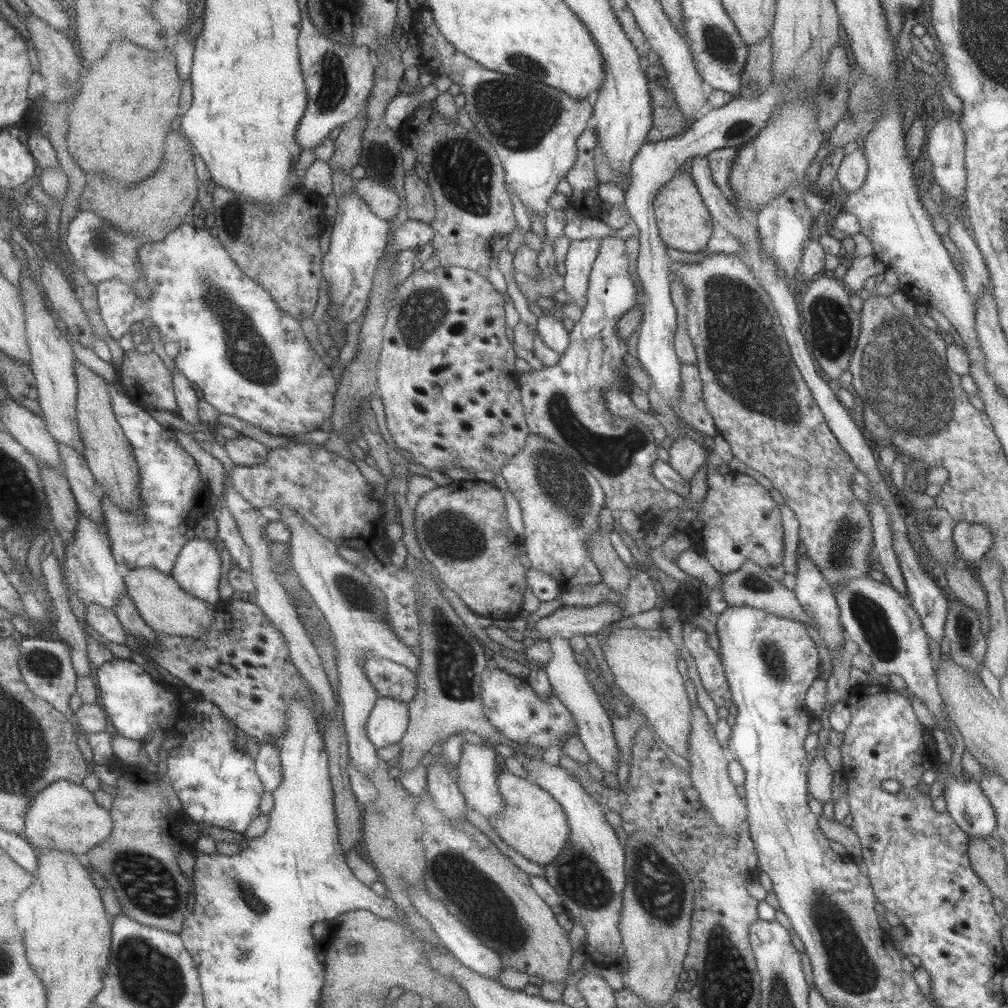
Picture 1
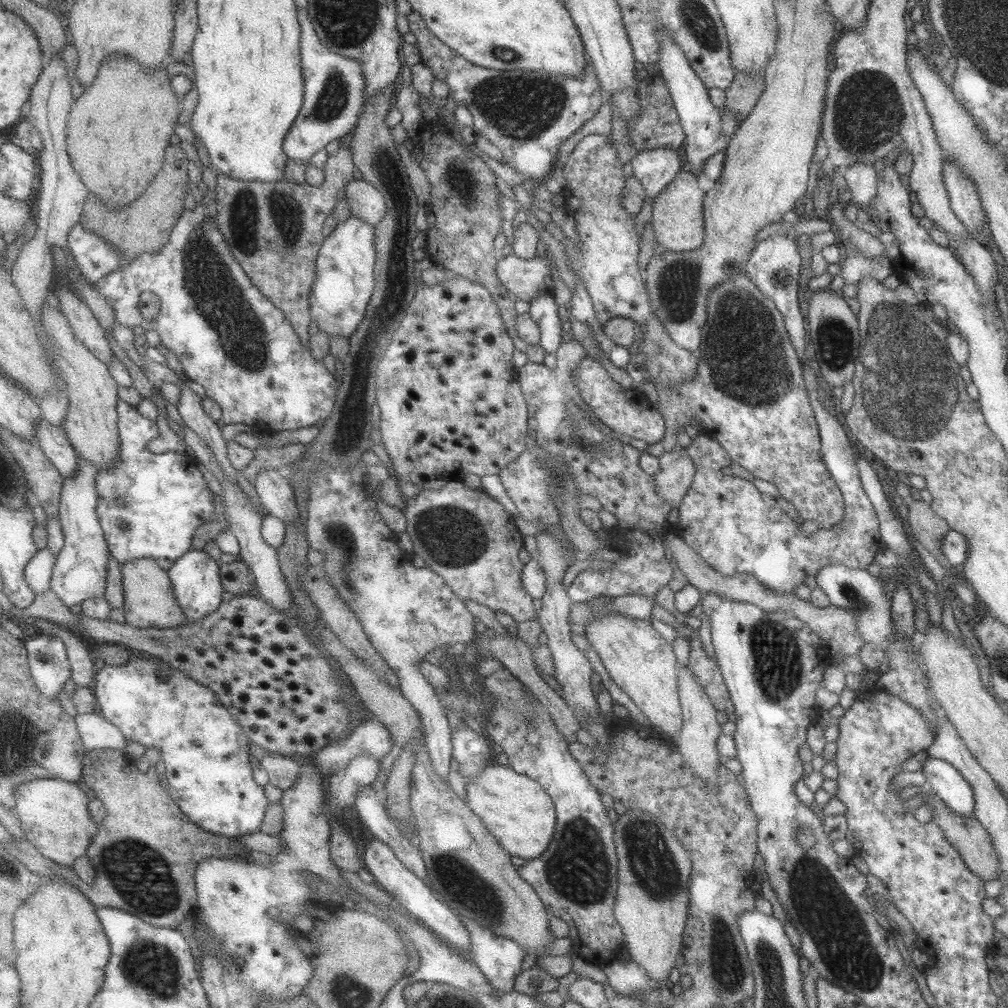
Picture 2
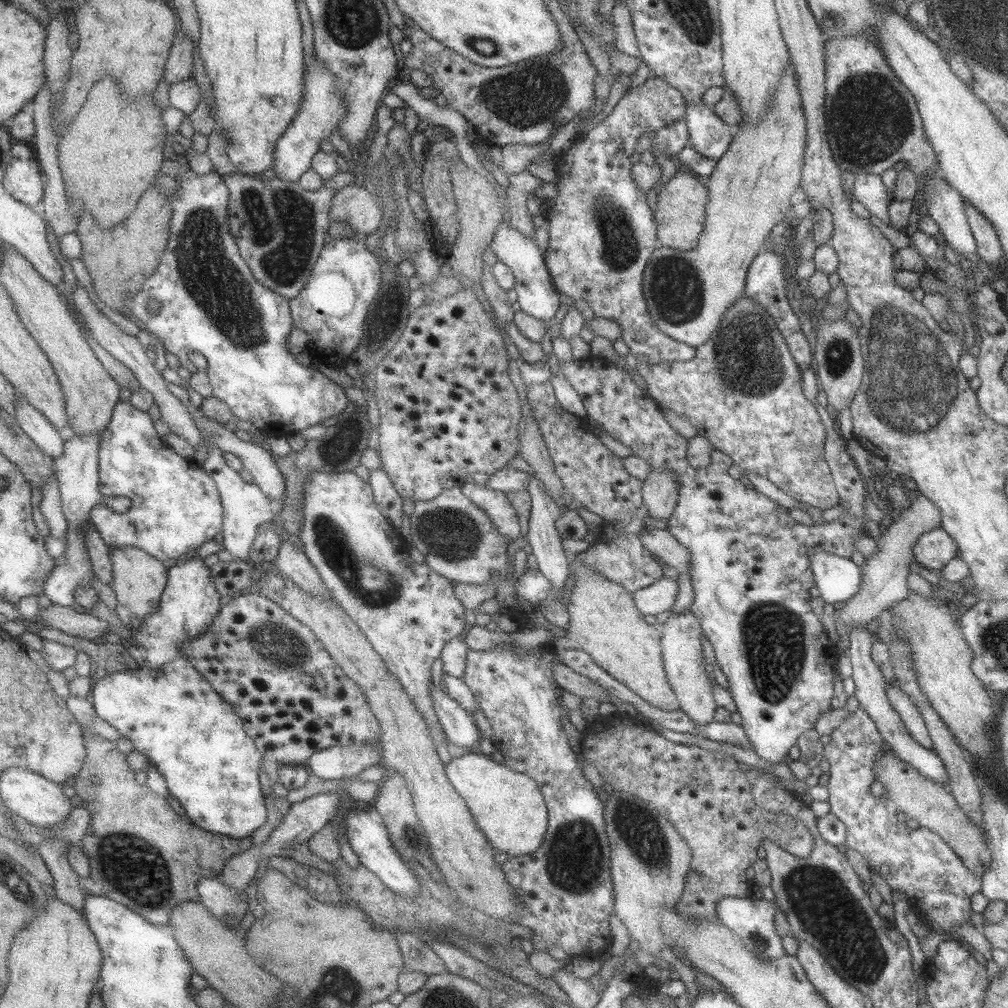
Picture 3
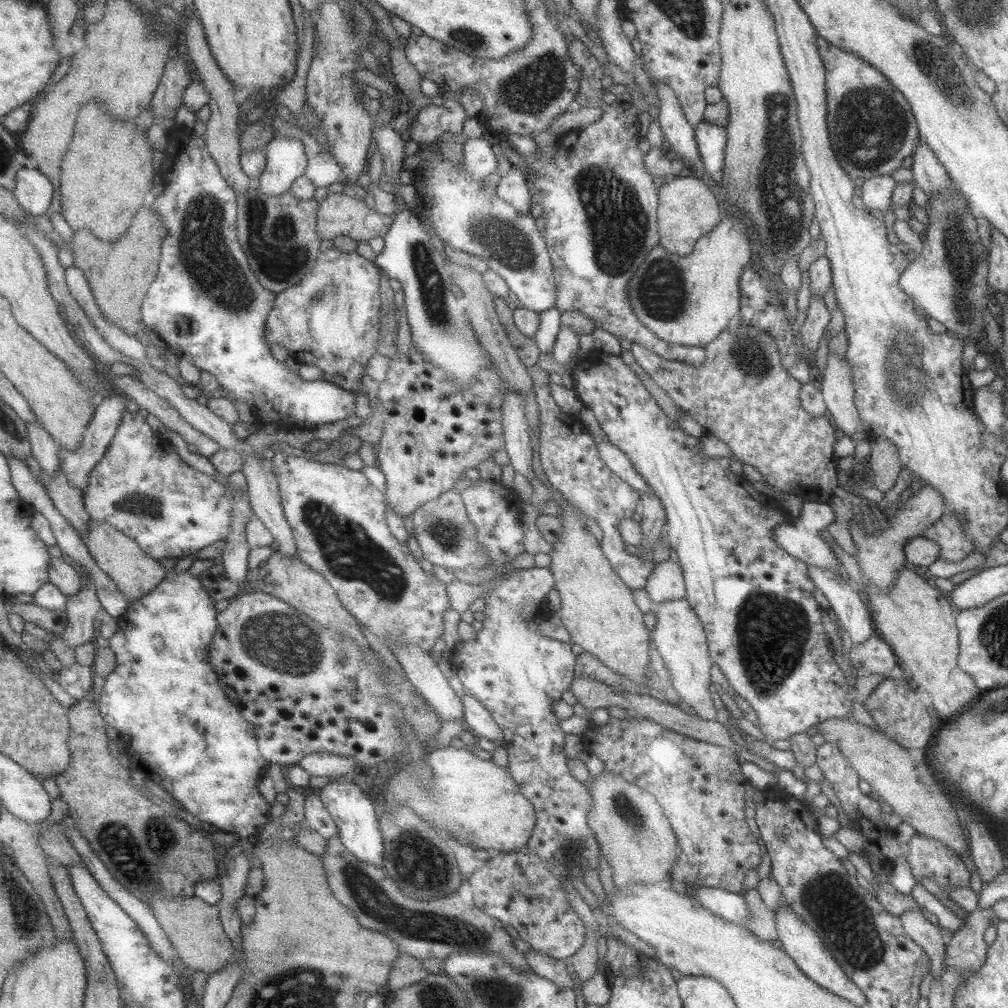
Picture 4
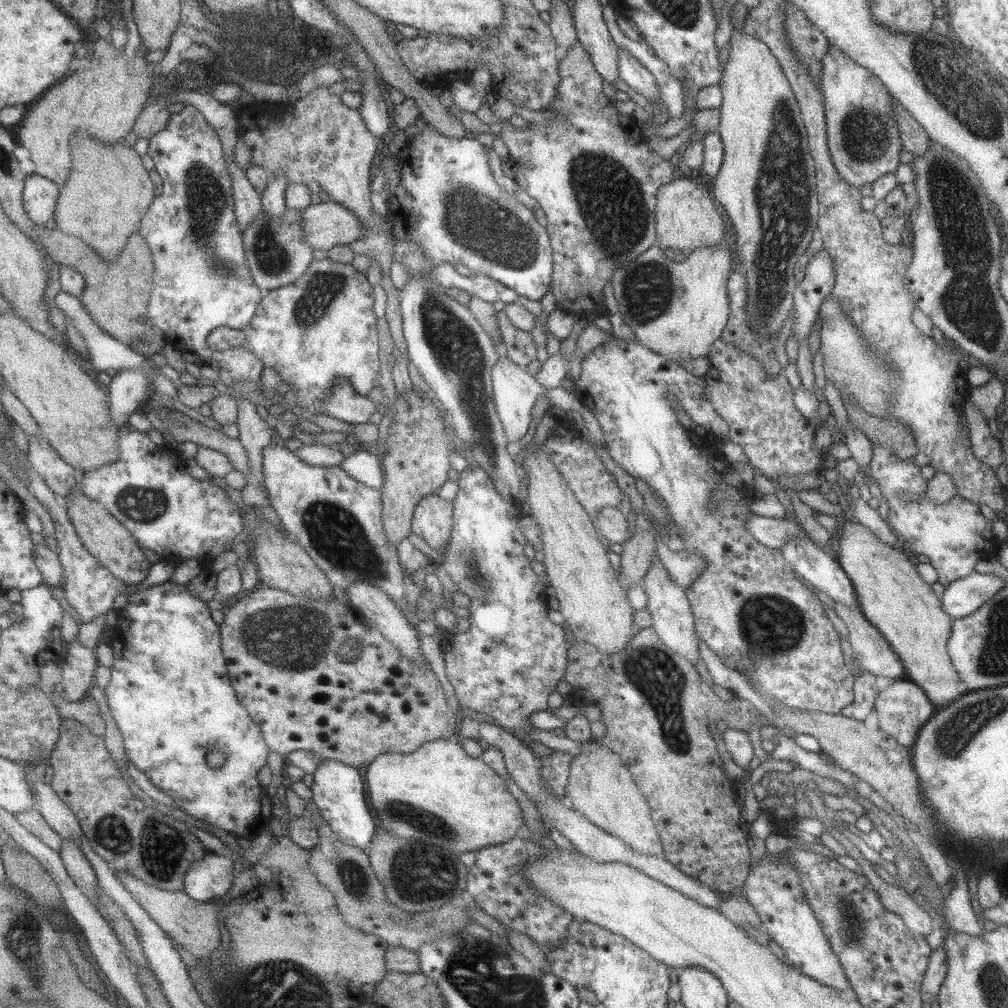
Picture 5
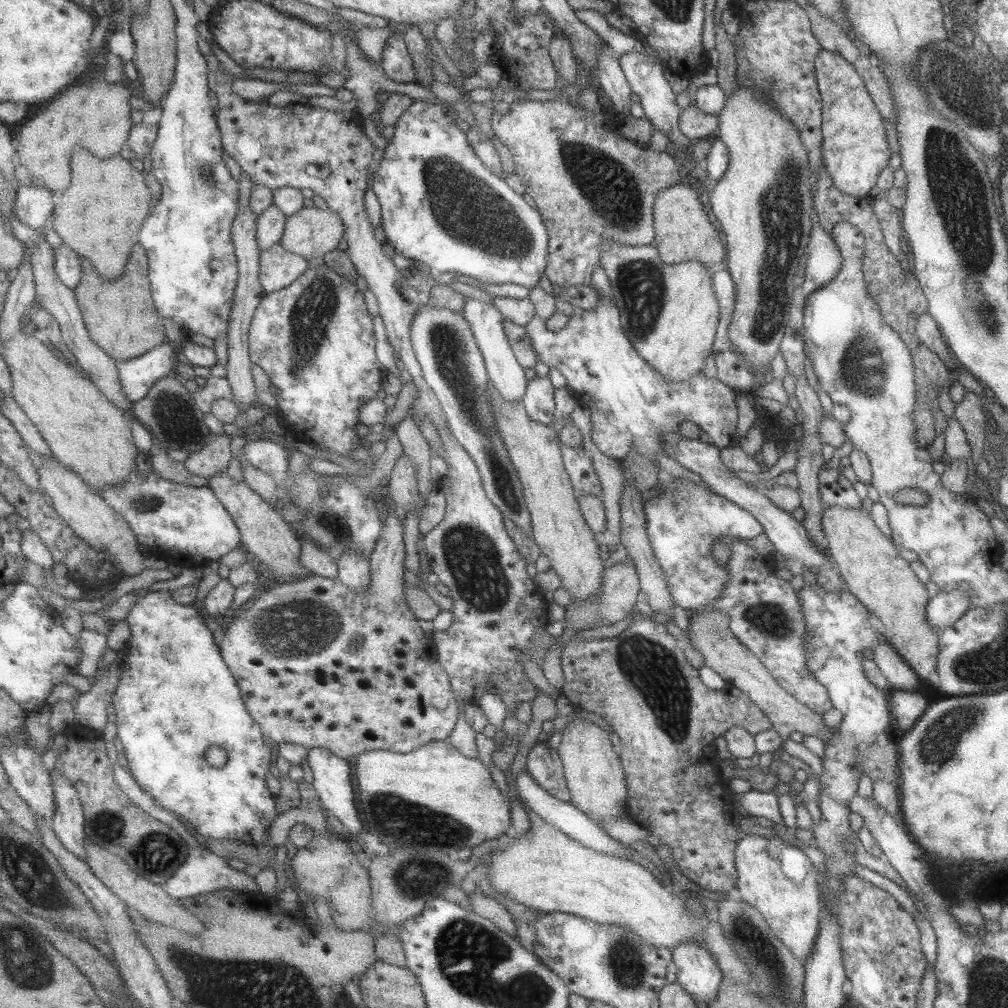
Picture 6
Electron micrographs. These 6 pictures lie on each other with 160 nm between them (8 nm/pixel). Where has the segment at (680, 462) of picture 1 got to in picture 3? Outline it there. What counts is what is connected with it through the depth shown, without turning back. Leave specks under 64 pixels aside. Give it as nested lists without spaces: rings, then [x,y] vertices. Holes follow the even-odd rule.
[[[652,470],[642,482],[640,493],[648,516],[666,521],[675,508],[678,482],[670,470]]]

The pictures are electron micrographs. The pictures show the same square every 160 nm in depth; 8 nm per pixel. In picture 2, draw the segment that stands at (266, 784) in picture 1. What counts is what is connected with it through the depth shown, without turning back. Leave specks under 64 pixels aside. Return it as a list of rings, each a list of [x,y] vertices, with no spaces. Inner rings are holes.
[[[271,753],[265,754],[260,760],[260,768],[267,773],[269,784],[281,791],[287,791],[297,781],[300,764],[297,762],[297,758]]]

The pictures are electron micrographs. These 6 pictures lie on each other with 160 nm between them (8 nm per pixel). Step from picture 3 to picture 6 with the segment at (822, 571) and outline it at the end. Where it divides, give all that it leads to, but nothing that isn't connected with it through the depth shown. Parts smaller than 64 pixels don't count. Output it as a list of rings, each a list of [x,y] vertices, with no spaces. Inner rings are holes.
[[[659,473],[659,482],[662,491],[642,503],[647,540],[652,548],[654,559],[664,574],[666,587],[675,605],[687,611],[691,608],[707,606],[719,598],[727,578],[726,564],[719,564],[713,555],[710,555],[713,540],[717,536],[727,540],[733,537],[753,538],[763,533],[762,526],[749,512],[722,496],[712,494],[712,491],[702,483],[694,484],[687,478],[673,477],[665,473]]]

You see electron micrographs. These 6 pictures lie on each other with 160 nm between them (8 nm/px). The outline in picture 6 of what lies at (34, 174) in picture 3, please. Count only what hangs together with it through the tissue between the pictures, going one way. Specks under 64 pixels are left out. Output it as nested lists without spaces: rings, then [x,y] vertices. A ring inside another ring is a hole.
[[[22,185],[18,190],[16,215],[21,223],[37,230],[43,230],[50,224],[55,210],[53,195],[47,188]]]

